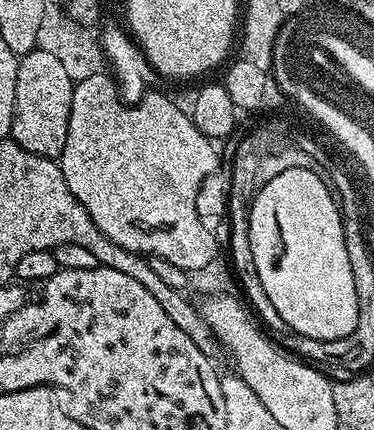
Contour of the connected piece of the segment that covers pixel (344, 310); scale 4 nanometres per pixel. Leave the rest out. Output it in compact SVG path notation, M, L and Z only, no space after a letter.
M284 172L280 180L272 180L268 188L264 188L264 196L256 200L256 212L252 212L252 248L256 248L254 254L254 266L258 270L258 278L262 278L262 290L266 290L266 298L278 310L278 314L288 323L289 329L298 335L309 336L314 339L342 339L350 335L358 322L358 296L355 293L356 283L354 274L351 273L350 258L347 257L346 242L344 241L343 220L336 220L336 212L340 208L332 208L337 197L327 180L316 180L316 176L308 172Z

